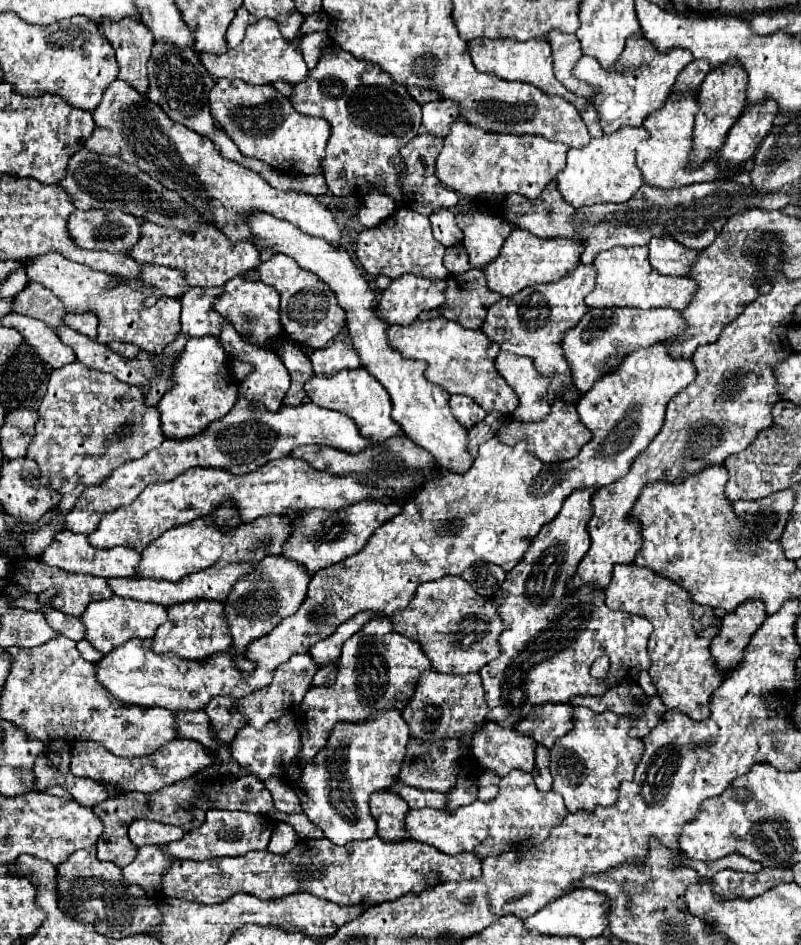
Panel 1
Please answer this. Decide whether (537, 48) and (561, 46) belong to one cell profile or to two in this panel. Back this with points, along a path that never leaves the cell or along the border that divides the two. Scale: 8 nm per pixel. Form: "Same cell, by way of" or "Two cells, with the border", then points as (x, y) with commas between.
Two cells, with the border (547, 39), (547, 42), (551, 45), (553, 70), (556, 79), (561, 81), (563, 86), (566, 86), (576, 95), (592, 99)

